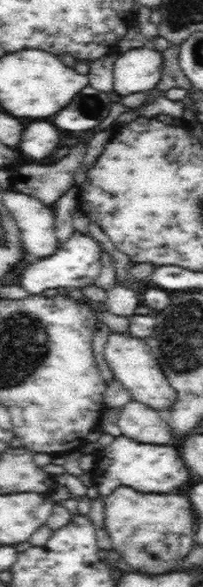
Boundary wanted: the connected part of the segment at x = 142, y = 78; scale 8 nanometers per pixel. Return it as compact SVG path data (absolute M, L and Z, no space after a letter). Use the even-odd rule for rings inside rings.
M136 47L116 54L113 90L119 96L148 93L161 79L162 54L154 47Z

